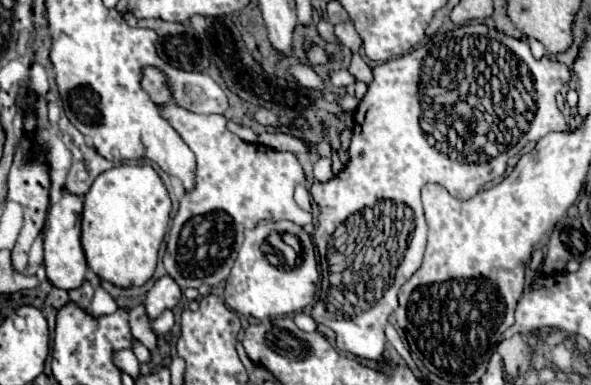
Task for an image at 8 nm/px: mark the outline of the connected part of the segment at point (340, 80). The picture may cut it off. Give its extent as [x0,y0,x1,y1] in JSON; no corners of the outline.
[330,70,354,88]

